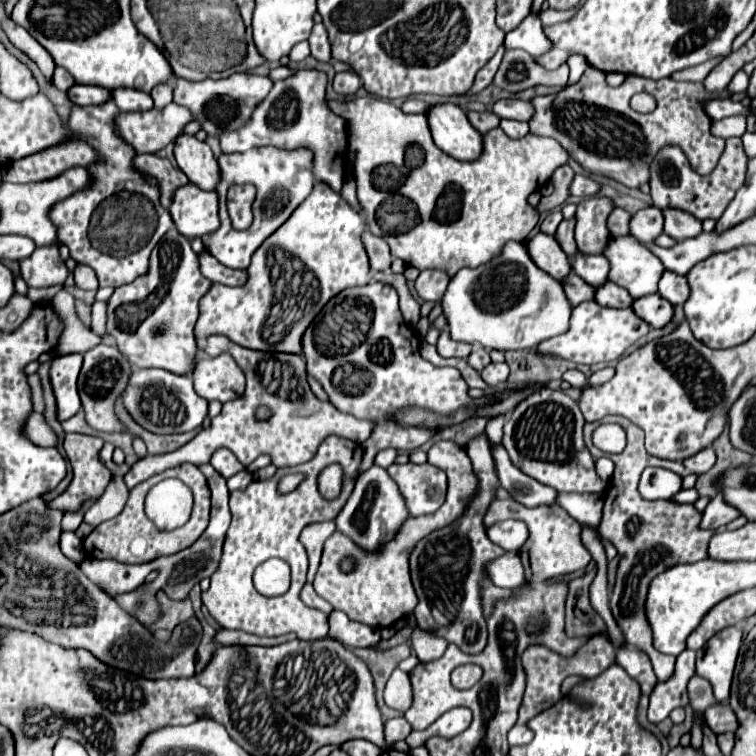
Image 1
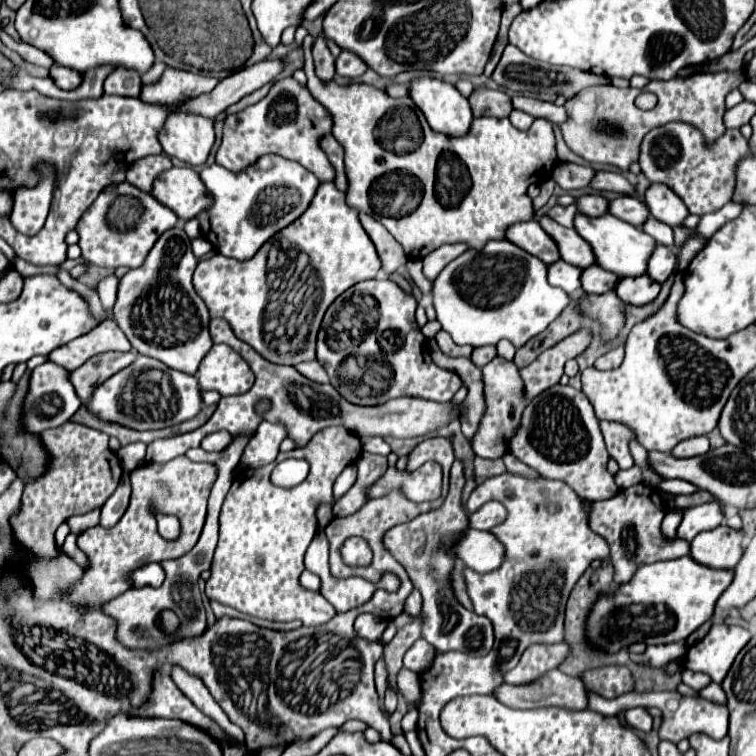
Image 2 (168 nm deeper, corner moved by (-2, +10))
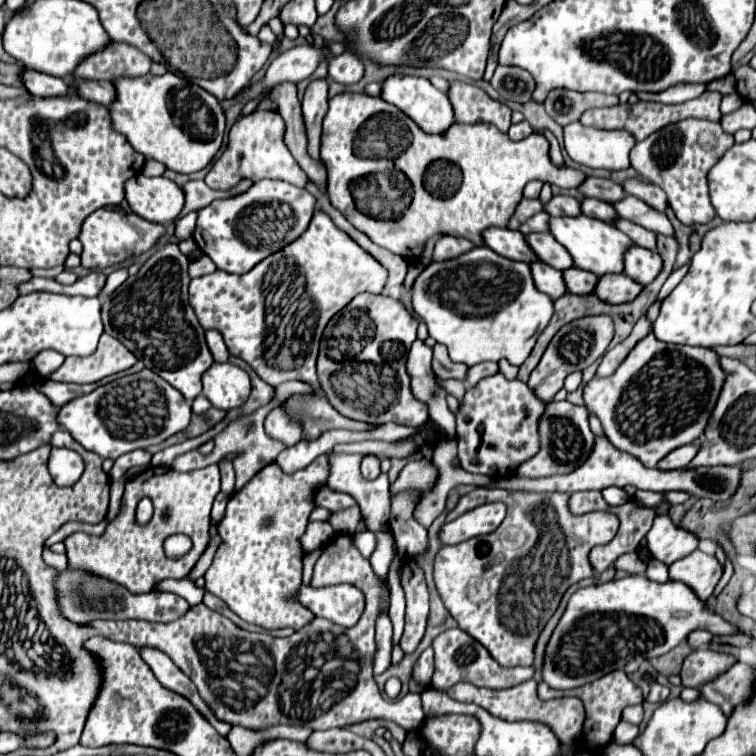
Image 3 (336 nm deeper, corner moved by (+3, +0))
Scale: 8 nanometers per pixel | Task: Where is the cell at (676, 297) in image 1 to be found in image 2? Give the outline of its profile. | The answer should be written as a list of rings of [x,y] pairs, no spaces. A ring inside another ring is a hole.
[[[656,245],[652,257],[648,259],[648,273],[654,281],[664,283],[676,269],[676,255],[670,247]]]

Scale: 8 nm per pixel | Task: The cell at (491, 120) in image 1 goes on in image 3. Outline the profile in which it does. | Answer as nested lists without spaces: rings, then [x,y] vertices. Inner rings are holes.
[[[453,81],[447,97],[453,105],[455,121],[459,123],[493,123],[501,133],[507,133],[511,125],[511,109],[491,99],[483,89],[473,83]]]

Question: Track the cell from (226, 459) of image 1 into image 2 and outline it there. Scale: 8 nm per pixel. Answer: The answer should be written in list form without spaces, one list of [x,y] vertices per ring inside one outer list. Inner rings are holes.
[[[216,431],[202,441],[202,447],[206,451],[224,451],[230,443],[232,443],[232,435],[228,431]]]

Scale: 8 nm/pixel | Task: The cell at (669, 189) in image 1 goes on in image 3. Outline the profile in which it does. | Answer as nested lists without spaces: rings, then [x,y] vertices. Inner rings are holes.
[[[683,119],[639,141],[631,151],[631,165],[643,179],[659,185],[667,193],[669,207],[681,223],[709,223],[715,217],[715,209],[709,199],[707,171],[727,149],[733,147],[733,143],[733,135],[727,135],[721,129],[721,123],[711,123],[707,119]]]

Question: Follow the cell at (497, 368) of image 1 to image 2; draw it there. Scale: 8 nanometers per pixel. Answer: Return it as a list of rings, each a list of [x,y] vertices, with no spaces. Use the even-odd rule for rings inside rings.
[[[494,357],[488,365],[482,367],[484,375],[484,397],[486,397],[486,413],[480,421],[480,429],[472,439],[472,451],[486,459],[498,459],[508,449],[508,441],[514,433],[514,429],[520,425],[520,417],[526,405],[524,393],[522,393],[522,379],[518,375],[518,367],[514,361],[508,361],[504,357]]]

